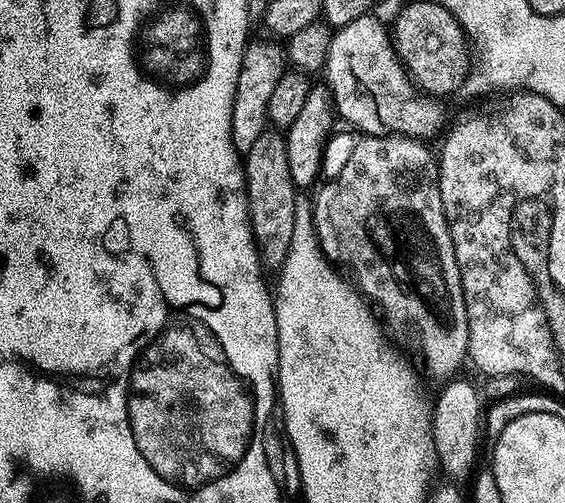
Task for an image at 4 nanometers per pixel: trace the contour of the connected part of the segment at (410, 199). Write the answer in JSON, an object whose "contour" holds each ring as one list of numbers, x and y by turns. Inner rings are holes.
{"contour":[[364,134,359,138,361,140,353,146,352,153,345,158,344,165,340,168,340,173,329,184,321,183,319,185,319,188,321,187,320,193,314,196,312,218,316,221,316,237,320,243,320,249,332,261,333,265,339,266,341,269,349,268,352,271,353,277,351,276,351,279,354,281,355,287,378,309,387,335,391,339,393,336,397,340,397,342,395,341,397,345,405,344,410,351,417,352,420,355,421,362,424,363,425,370,430,375,444,376,443,378,455,377,459,373,456,371,459,370,460,363,463,360,465,363,468,356,468,315,466,314,466,302,464,301,464,291,462,290,462,278,458,270,458,258,454,254,454,242,450,238,448,219,442,206,440,166,437,157,434,155,433,149,431,152,424,145,427,143,423,139,415,136,398,136,395,134,369,136]]}

